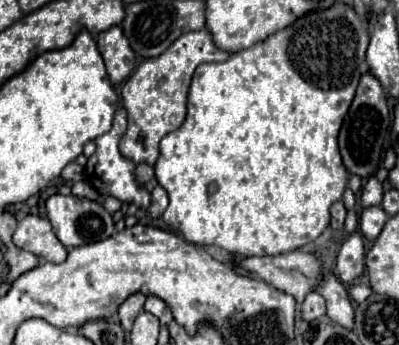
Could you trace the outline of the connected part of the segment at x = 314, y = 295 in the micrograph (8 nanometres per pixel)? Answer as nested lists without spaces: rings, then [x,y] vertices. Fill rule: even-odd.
[[[310,292],[304,298],[304,302],[300,304],[298,314],[300,314],[302,320],[308,320],[308,322],[310,320],[318,320],[320,316],[326,314],[326,302],[324,302],[324,298],[318,292]]]

